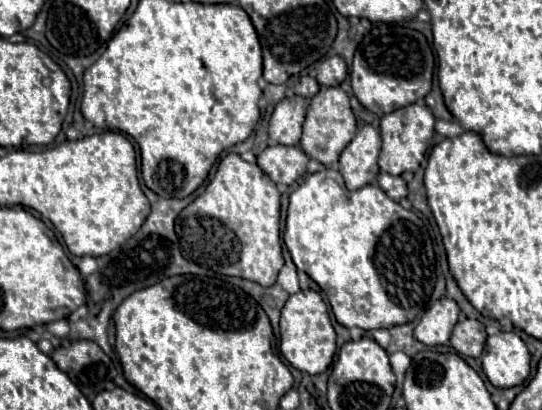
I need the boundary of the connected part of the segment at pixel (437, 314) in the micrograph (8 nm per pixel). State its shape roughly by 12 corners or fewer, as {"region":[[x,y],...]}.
{"region":[[444,296],[424,312],[414,338],[436,346],[448,342],[460,316]]}

